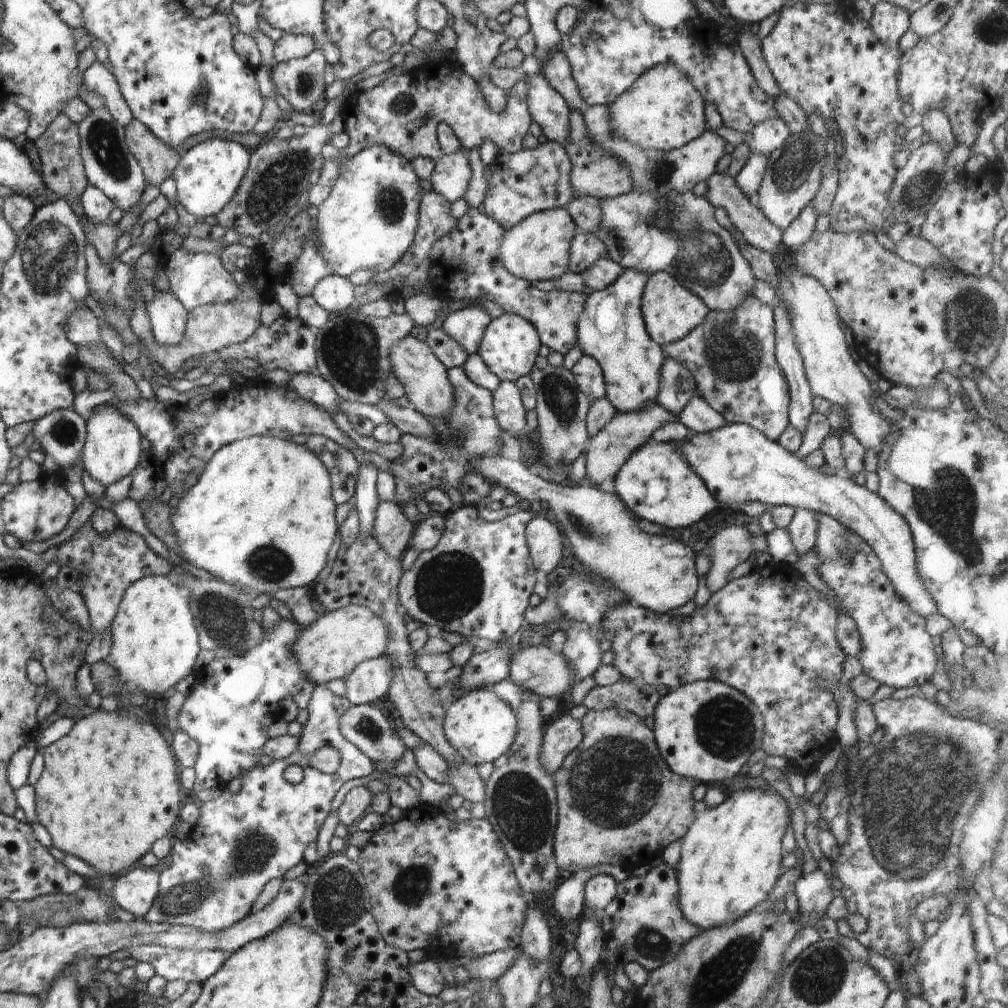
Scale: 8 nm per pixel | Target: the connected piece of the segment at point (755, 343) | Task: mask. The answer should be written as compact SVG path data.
M748 295L744 300L734 308L734 310L726 311L723 310L709 310L702 319L702 322L698 326L695 326L686 337L680 340L670 343L665 346L663 350L666 357L677 361L684 365L692 376L695 378L697 390L701 397L715 410L718 414L721 414L727 423L742 423L756 430L759 430L768 440L777 441L778 437L787 429L789 425L789 388L784 373L780 366L778 366L777 360L775 359L775 322L773 321L773 310L770 306L762 304L754 295Z

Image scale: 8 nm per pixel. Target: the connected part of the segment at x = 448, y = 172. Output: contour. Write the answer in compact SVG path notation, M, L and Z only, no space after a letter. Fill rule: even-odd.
M460 149L456 153L442 154L429 178L431 190L451 203L463 198L471 177L469 160L464 153Z

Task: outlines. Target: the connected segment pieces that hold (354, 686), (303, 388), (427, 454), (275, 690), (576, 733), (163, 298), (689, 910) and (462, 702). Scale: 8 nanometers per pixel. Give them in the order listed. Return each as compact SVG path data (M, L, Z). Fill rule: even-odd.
M388 657L361 662L347 676L346 698L352 705L370 705L378 698L386 697L391 681L391 662Z
M316 372L293 374L287 386L301 399L326 408L326 412L341 412L338 408L340 398L337 391Z
M462 367L447 370L449 381L455 395L451 413L443 420L426 420L434 426L436 438L424 439L421 436L405 434L400 437L402 455L391 462L395 478L395 502L400 506L404 502L415 504L415 496L425 496L430 488L458 488L469 474L476 474L469 463L490 457L502 457L502 430L493 411L493 394L484 387L470 381Z
M281 618L280 624L270 633L263 630L261 641L252 650L246 651L244 655L215 658L206 666L208 674L204 676L202 684L196 682L193 691L184 700L177 717L178 728L196 740L199 745L199 753L193 766L195 772L193 792L204 788L224 789L230 780L260 764L260 750L269 739L267 728L272 722L283 718L284 711L280 706L283 698L292 696L299 709L307 708L309 705L316 685L313 685L299 670L299 663L295 657L294 644L301 630L302 627L293 618L292 620Z
M570 714L554 720L543 732L543 745L539 754L543 769L553 776L562 766L566 755L580 744L582 737L581 722L574 720Z
M161 290L145 304L153 337L160 346L176 346L183 337L188 312L170 290Z
M749 787L738 789L718 806L696 814L681 840L681 859L676 867L679 905L689 923L702 931L724 926L766 902L783 870L781 862L786 853L782 848L782 837L789 825L788 801L789 798L779 795L772 788L765 791Z
M484 687L468 691L446 705L443 729L466 764L481 768L491 765L512 746L517 735L517 716L508 703Z

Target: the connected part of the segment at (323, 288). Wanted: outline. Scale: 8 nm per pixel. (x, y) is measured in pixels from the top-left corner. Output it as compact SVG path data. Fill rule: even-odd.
M327 275L318 281L311 292L313 303L329 313L342 312L354 305L354 287L349 278Z

